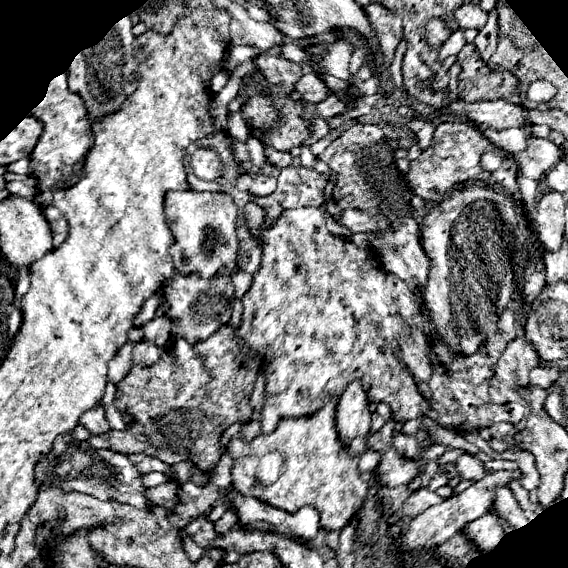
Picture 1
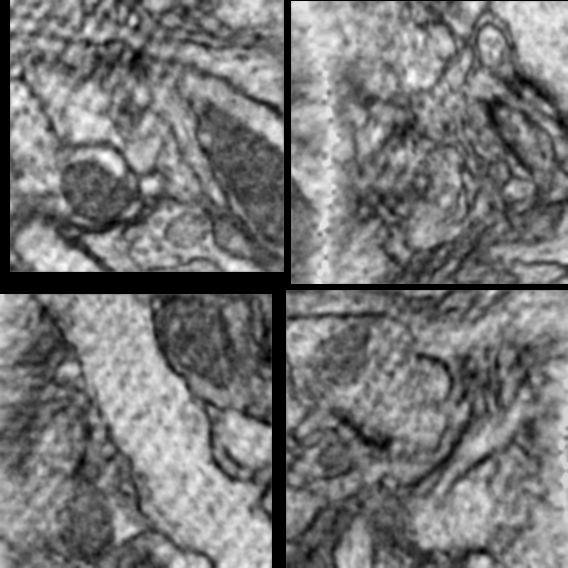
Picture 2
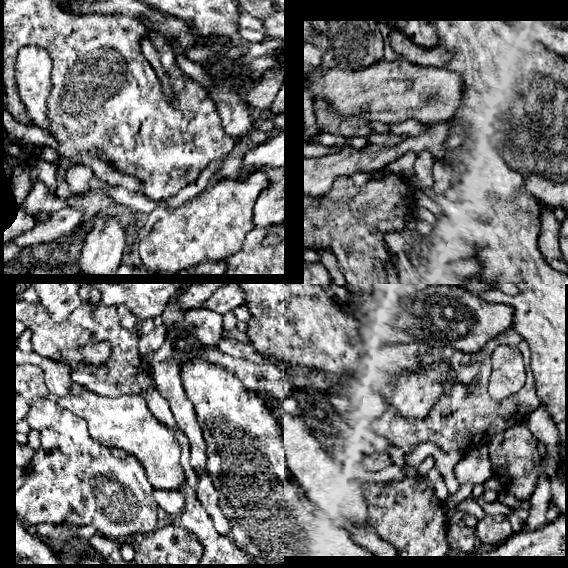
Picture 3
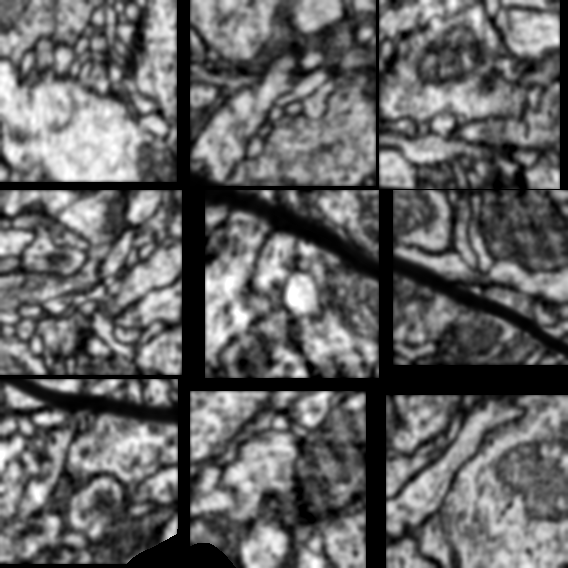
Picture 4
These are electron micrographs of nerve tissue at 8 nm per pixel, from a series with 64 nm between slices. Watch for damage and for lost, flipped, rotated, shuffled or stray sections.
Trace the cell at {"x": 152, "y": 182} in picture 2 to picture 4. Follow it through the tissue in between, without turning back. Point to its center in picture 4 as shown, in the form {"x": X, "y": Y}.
{"x": 50, "y": 418}

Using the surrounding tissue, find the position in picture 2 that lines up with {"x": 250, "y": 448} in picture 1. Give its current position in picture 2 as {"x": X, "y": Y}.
{"x": 531, "y": 481}

